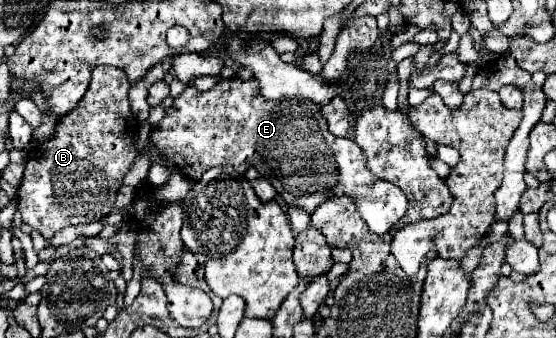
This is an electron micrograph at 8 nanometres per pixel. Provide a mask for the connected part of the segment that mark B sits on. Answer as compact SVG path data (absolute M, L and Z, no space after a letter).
M117 67L93 69L89 89L79 101L79 105L71 113L61 117L61 121L57 123L55 135L49 141L29 149L25 175L17 191L19 211L23 217L23 223L39 231L47 241L63 227L91 223L113 211L113 203L115 203L119 187L123 185L123 177L129 171L133 159L137 157L137 147L135 147L137 121L129 109L129 97L127 97L129 87L131 85L123 69L117 69Z

